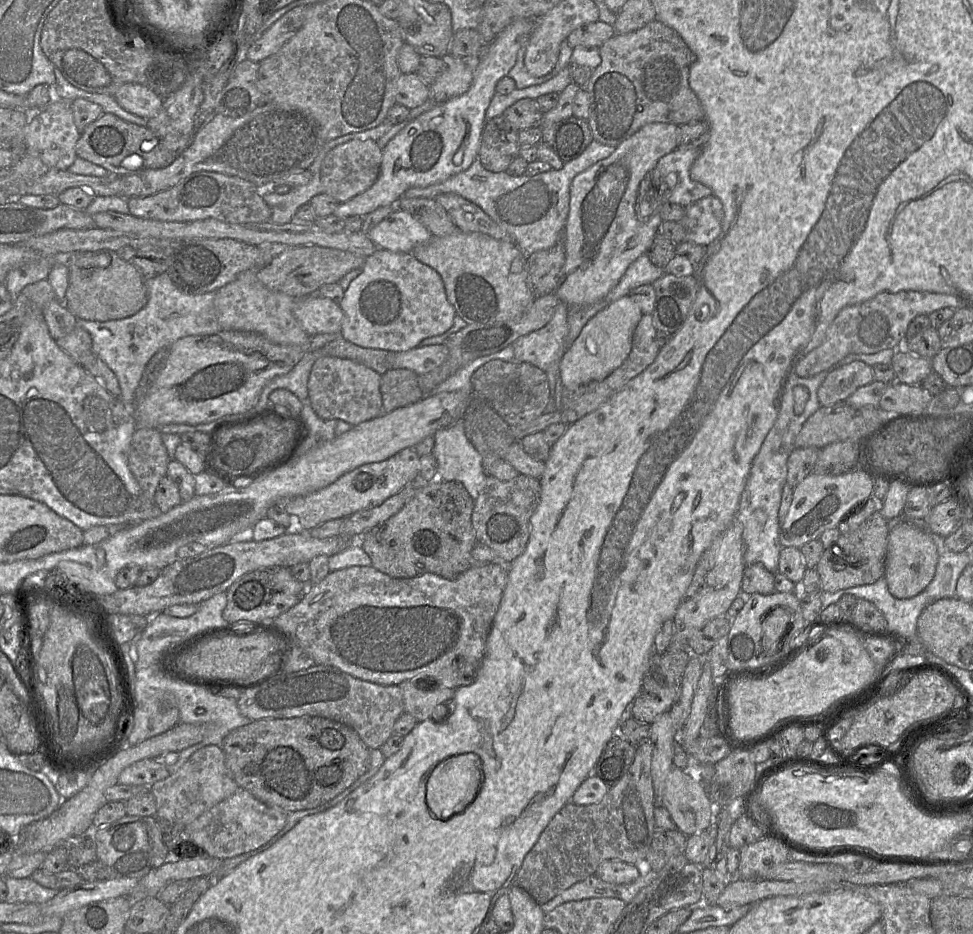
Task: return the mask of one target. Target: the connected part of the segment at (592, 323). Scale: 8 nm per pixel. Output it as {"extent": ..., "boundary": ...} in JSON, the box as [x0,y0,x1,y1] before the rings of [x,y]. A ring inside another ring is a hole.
{"extent":[560,295,643,389],"boundary":[[[630,295],[621,297],[594,315],[560,361],[562,385],[575,389],[591,381],[601,381],[620,367],[631,352],[633,334],[643,315]]]}

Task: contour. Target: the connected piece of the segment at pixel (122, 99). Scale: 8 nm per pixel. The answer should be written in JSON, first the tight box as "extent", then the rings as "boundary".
{"extent":[113,83,164,119],"boundary":[[[135,83],[122,85],[113,97],[128,112],[147,119],[159,113],[164,101],[150,88]]]}

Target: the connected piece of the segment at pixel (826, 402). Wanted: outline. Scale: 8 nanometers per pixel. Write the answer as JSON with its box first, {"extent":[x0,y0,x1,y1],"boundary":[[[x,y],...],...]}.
{"extent":[818,361,873,407],"boundary":[[[854,361],[827,375],[818,388],[818,400],[822,407],[832,406],[873,381],[873,368],[864,362]]]}

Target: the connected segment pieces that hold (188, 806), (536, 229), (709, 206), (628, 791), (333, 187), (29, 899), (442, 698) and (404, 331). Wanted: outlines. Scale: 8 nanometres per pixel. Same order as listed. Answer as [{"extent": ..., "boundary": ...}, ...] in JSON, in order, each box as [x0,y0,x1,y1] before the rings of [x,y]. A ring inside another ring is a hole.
[{"extent":[150,745,238,826],"boundary":[[[208,745],[192,754],[178,771],[151,785],[150,791],[156,801],[156,818],[185,826],[232,796],[238,788],[226,767],[223,749]]]},{"extent":[404,139,616,256],"boundary":[[[595,139],[585,148],[577,158],[564,163],[559,170],[551,169],[534,176],[525,174],[520,176],[510,176],[506,171],[491,172],[486,170],[481,161],[476,158],[471,166],[458,174],[452,175],[442,182],[427,186],[408,189],[404,198],[427,198],[435,199],[440,194],[454,193],[469,200],[479,206],[488,216],[490,216],[503,229],[511,241],[514,242],[524,253],[529,256],[540,250],[547,250],[555,246],[561,239],[564,241],[564,230],[569,215],[570,208],[570,185],[576,175],[585,171],[590,166],[600,160],[609,157],[616,147],[604,145]]]},{"extent":[680,195,723,247],"boundary":[[[714,195],[689,204],[680,221],[685,229],[686,241],[706,247],[720,235],[723,217],[723,204]]]},{"extent":[514,740,655,904],"boundary":[[[648,740],[637,745],[635,758],[627,773],[610,787],[601,802],[576,805],[569,801],[550,820],[537,842],[526,854],[514,878],[514,886],[523,888],[539,904],[545,904],[562,891],[594,875],[605,860],[619,860],[628,864],[641,862],[651,849],[655,829],[655,792],[651,776],[652,746]]]},{"extent":[321,139,382,203],"boundary":[[[353,139],[332,149],[325,156],[321,167],[323,193],[344,203],[367,191],[376,182],[382,164],[382,149],[375,140]]]},{"extent":[4,877,59,904],"boundary":[[[31,877],[16,879],[4,878],[7,887],[7,903],[34,903],[41,904],[49,901],[57,895],[59,890],[41,886]]]},{"extent":[398,681,454,722],"boundary":[[[404,681],[398,685],[403,695],[403,713],[410,714],[418,722],[431,719],[436,706],[447,703],[454,697],[454,689],[423,684]]]},{"extent":[339,249,456,352],"boundary":[[[377,249],[366,258],[359,274],[344,291],[339,304],[343,311],[341,336],[346,341],[363,348],[381,349],[388,352],[404,352],[417,348],[426,338],[448,331],[456,315],[447,299],[443,280],[430,266],[417,260],[411,253]]]}]

